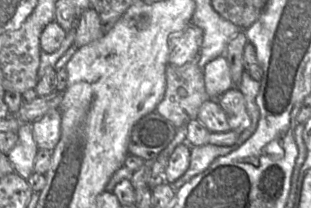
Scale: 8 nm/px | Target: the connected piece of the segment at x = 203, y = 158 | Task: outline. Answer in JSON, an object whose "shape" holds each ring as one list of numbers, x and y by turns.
{"shape":[[205,144,191,148,190,165,187,171,174,183,170,184,175,192,195,176,205,171,217,158,223,157,238,147]]}

